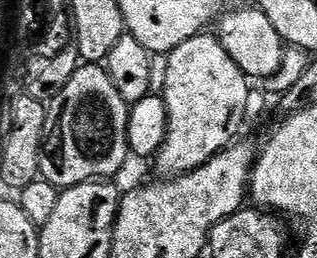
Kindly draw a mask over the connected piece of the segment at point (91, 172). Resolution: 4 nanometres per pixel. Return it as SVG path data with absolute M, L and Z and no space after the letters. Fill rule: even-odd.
M84 63L69 78L65 90L50 101L47 109L47 137L43 140L43 157L41 158L41 176L60 190L72 188L78 184L103 182L115 175L129 161L129 114L131 109L121 98L117 86L113 86L113 78L109 78L106 67Z

